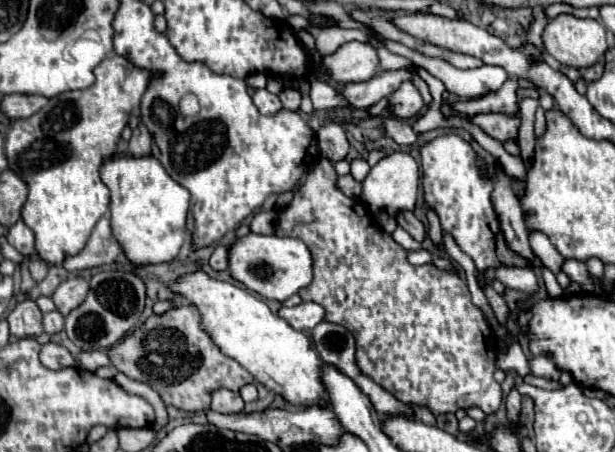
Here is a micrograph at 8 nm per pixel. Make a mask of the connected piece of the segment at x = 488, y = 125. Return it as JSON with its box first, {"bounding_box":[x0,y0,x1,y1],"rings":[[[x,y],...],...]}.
{"bounding_box":[473,113,521,143],"rings":[[[481,113],[473,117],[473,123],[477,123],[493,139],[499,139],[503,143],[517,137],[521,121],[519,117],[507,117],[505,113]]]}

